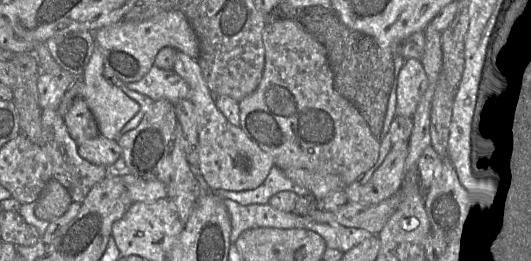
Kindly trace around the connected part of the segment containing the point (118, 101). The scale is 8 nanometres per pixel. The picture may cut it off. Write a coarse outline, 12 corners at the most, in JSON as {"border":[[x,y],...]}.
{"border":[[96,47],[83,96],[99,132],[118,140],[139,104],[103,75]]}

